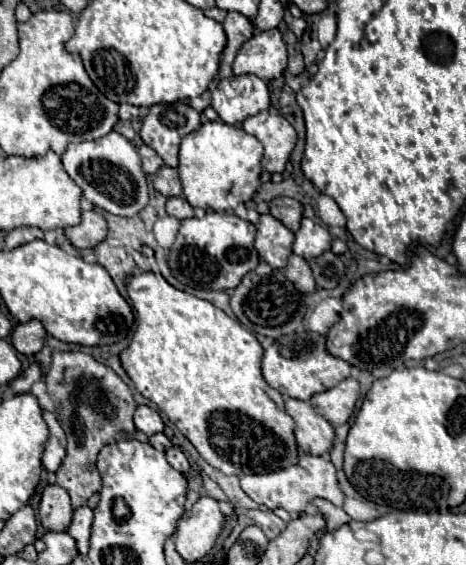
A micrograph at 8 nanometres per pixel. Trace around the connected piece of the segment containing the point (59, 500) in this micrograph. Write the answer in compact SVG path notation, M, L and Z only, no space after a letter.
M53 484L47 486L41 494L41 506L39 506L39 518L45 530L53 532L65 532L73 518L71 498L67 490Z

